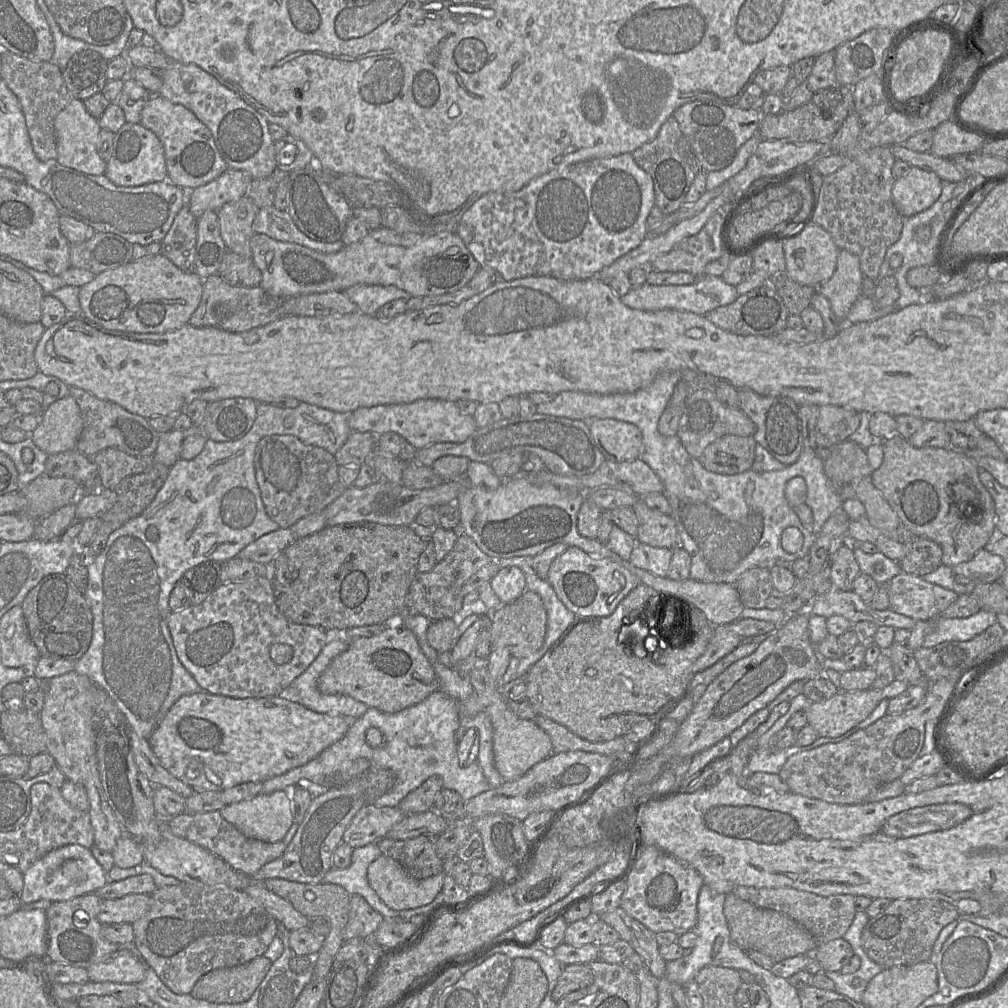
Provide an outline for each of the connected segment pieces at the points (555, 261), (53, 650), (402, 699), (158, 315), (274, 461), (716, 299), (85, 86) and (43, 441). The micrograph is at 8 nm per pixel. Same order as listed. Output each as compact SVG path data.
M623 153L559 167L514 192L486 193L464 212L457 234L480 267L494 269L505 281L527 276L587 279L642 243L648 236L647 218L654 206L652 177L635 162L632 153Z
M66 573L51 574L32 588L21 604L28 633L41 657L77 661L88 650L93 636L93 615L84 594L72 584Z
M401 623L388 624L375 636L348 640L347 648L320 675L317 685L321 693L347 695L370 708L395 713L439 690L433 665L422 652L413 632Z
M161 253L130 261L117 268L105 270L80 287L81 315L111 330L133 333L165 333L187 324L198 307L203 279L196 272L185 273Z
M270 435L257 444L254 456L256 481L270 519L280 528L290 528L298 520L323 511L346 489L338 475L332 454L307 445L292 435Z
M703 275L694 284L688 285L652 285L644 283L642 286L632 288L626 295L620 297L627 307L642 311L678 310L705 315L707 312L733 303L738 293L736 286L726 283L721 276Z
M86 49L75 53L62 71L72 98L84 101L100 93L108 81L107 66L108 60L94 50Z
M67 395L44 409L42 422L29 435L39 449L51 455L75 449L82 429L80 408Z

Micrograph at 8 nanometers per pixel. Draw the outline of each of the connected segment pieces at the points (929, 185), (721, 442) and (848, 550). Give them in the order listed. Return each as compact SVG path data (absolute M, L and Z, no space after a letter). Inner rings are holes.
M911 166L895 180L892 200L901 216L914 216L930 208L941 191L942 180L934 172Z
M723 435L710 443L698 459L710 472L739 474L752 468L756 444L753 436Z
M847 541L835 554L830 573L831 584L842 591L852 591L854 580L859 573L852 543Z

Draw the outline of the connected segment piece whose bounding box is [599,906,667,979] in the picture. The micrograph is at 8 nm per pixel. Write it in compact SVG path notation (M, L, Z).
M620 906L601 914L599 918L632 946L656 979L665 977L667 962L659 954L659 946L653 932L628 915Z

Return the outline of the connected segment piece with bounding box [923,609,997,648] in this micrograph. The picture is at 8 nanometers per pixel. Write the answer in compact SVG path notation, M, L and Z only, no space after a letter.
M980 609L966 618L936 618L936 629L923 640L929 648L946 641L968 641L997 622L996 613Z

